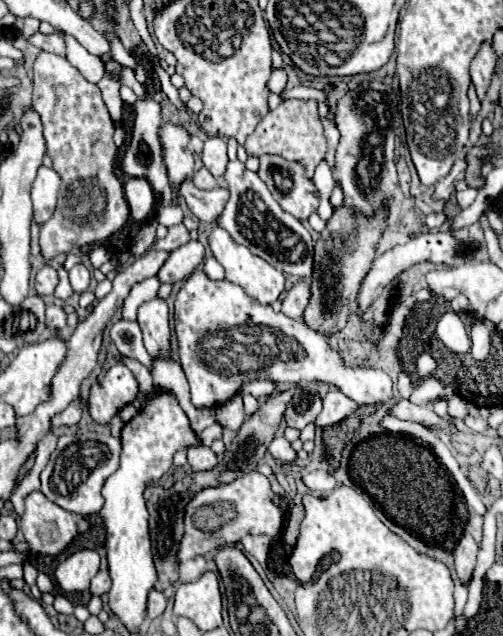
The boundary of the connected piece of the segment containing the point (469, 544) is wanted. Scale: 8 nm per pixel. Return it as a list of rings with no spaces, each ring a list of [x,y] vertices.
[[[464,533],[464,537],[460,537],[460,541],[454,549],[456,573],[462,581],[470,581],[474,565],[476,565],[476,553],[478,553],[478,543],[472,539],[472,535]]]

